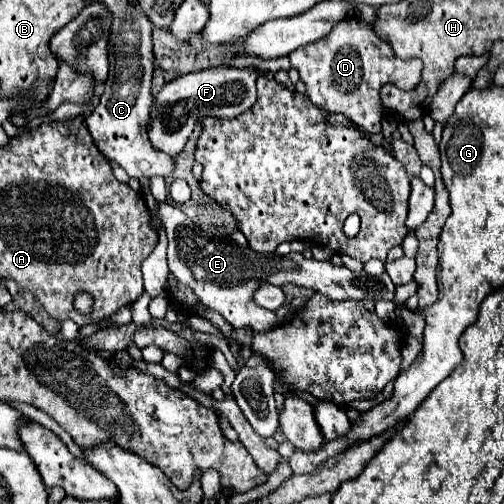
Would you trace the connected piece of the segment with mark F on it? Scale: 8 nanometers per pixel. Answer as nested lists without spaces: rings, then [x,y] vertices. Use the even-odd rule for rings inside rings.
[[[210,68],[200,72],[190,72],[184,76],[166,82],[162,92],[166,92],[166,102],[162,106],[154,106],[152,120],[148,124],[148,138],[156,150],[166,152],[170,156],[178,156],[188,136],[192,134],[198,118],[214,116],[214,118],[236,118],[242,112],[250,110],[256,96],[256,78],[258,72],[254,68]]]

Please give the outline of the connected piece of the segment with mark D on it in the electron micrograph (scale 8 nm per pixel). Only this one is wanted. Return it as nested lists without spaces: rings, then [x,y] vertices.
[[[356,16],[336,22],[326,38],[294,50],[288,58],[298,70],[300,80],[306,84],[306,94],[314,106],[326,112],[342,112],[370,134],[380,132],[380,120],[384,114],[380,88],[391,83],[402,90],[412,90],[418,85],[422,70],[418,60],[400,60],[392,46],[374,32],[372,24]]]

